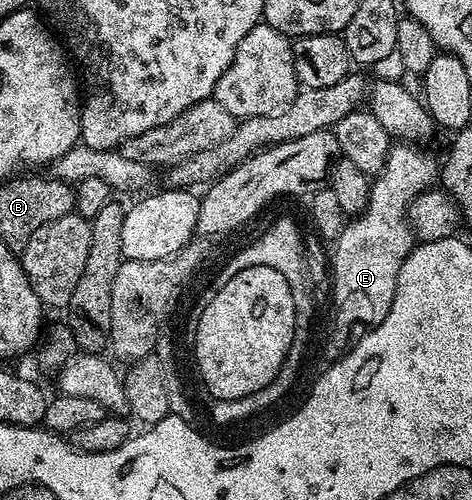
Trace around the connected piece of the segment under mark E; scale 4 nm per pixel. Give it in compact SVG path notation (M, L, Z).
M403 141L389 146L386 165L380 174L371 180L369 199L365 209L359 215L349 218L344 224L342 233L334 240L336 247L332 251L332 299L336 302L336 324L332 327L332 340L328 347L335 353L348 350L350 344L359 339L361 334L384 320L390 313L390 305L394 301L394 293L398 285L398 273L402 269L402 261L412 252L414 232L408 222L408 207L423 191L435 188L441 164L423 146Z

